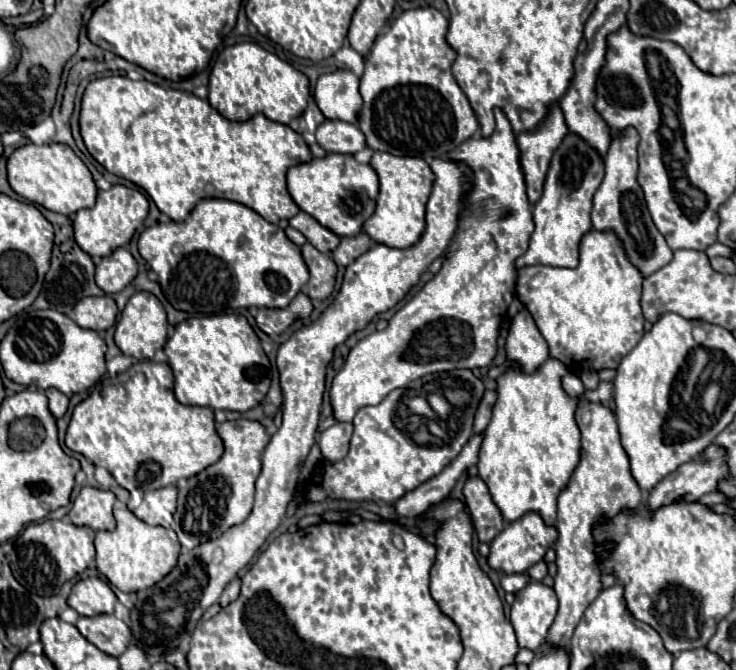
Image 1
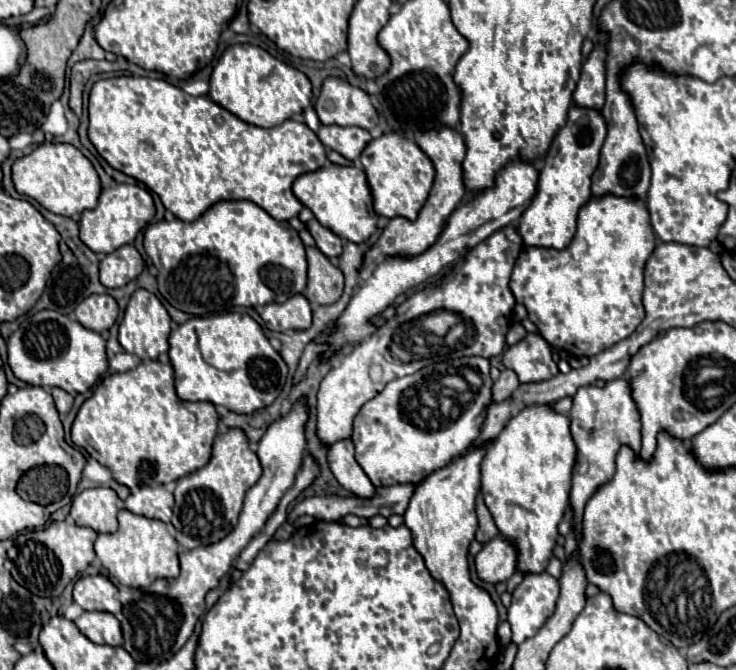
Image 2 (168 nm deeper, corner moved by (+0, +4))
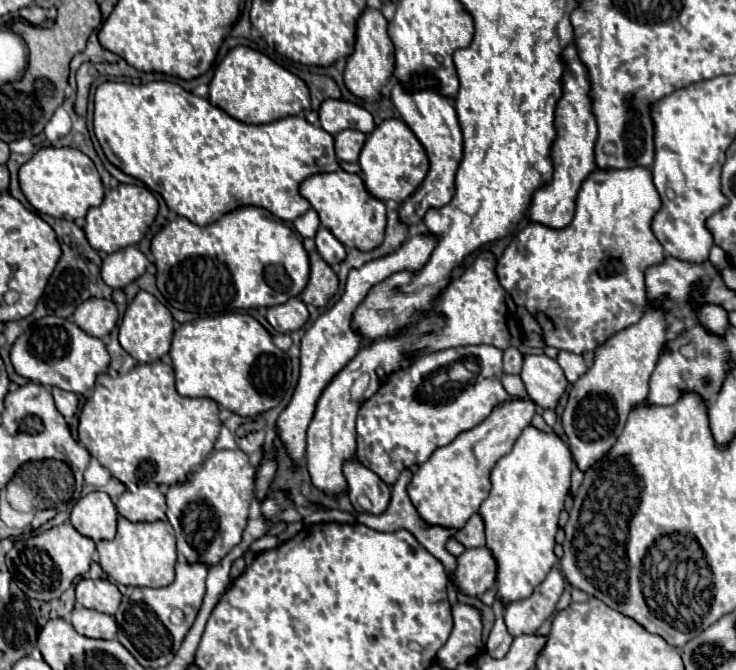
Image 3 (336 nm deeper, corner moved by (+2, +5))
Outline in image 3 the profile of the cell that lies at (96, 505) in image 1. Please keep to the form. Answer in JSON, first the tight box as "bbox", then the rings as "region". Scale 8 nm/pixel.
{"bbox":[71,492,117,542],"region":[[[89,492],[87,496],[79,498],[71,510],[71,524],[77,532],[91,538],[93,542],[113,540],[117,526],[117,510],[109,494]]]}

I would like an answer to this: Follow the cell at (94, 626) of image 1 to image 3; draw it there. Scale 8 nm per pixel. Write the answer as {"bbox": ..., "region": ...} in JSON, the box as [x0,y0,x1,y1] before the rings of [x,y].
{"bbox":[71,608,117,638],"region":[[[75,608],[71,614],[71,624],[73,628],[89,638],[115,638],[117,634],[117,624],[113,620],[113,616],[109,614],[101,614],[97,610],[89,610],[89,608]]]}

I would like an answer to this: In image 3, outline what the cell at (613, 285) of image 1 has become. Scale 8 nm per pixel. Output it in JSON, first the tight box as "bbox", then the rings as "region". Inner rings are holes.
{"bbox":[497,166,665,354],"region":[[[633,166],[629,170],[593,170],[581,184],[577,194],[575,218],[565,228],[549,228],[529,222],[515,234],[503,256],[497,260],[497,278],[511,294],[517,306],[525,306],[545,332],[545,344],[559,350],[581,354],[595,350],[611,334],[639,322],[645,298],[645,270],[665,260],[663,246],[651,232],[653,216],[661,208],[661,198],[653,186],[649,168]],[[607,258],[619,258],[623,264],[605,266]]]}

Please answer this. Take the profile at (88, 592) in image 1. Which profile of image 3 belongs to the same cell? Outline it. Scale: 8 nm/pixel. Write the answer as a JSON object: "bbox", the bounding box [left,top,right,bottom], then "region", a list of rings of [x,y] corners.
{"bbox":[77,578,121,614],"region":[[[83,578],[77,584],[77,602],[85,608],[91,608],[103,614],[115,614],[121,602],[121,592],[109,580]]]}

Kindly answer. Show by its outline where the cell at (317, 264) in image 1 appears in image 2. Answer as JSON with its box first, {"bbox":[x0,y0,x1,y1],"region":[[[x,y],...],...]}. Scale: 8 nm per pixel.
{"bbox":[303,247,343,303],"region":[[[307,247],[307,263],[309,283],[303,295],[311,303],[335,303],[343,293],[343,273],[317,247]]]}

